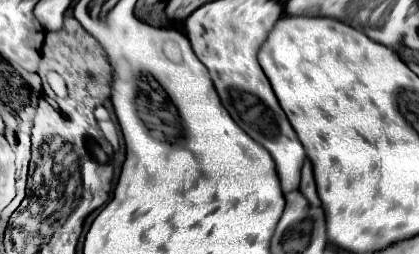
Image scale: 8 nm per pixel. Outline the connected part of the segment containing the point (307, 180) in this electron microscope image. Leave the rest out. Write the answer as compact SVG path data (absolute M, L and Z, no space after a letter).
M305 160L305 166L303 166L303 176L301 176L301 186L299 186L301 194L309 200L309 204L313 206L321 206L321 200L317 196L317 190L315 190L315 180L313 180L313 168L311 168L311 162Z

